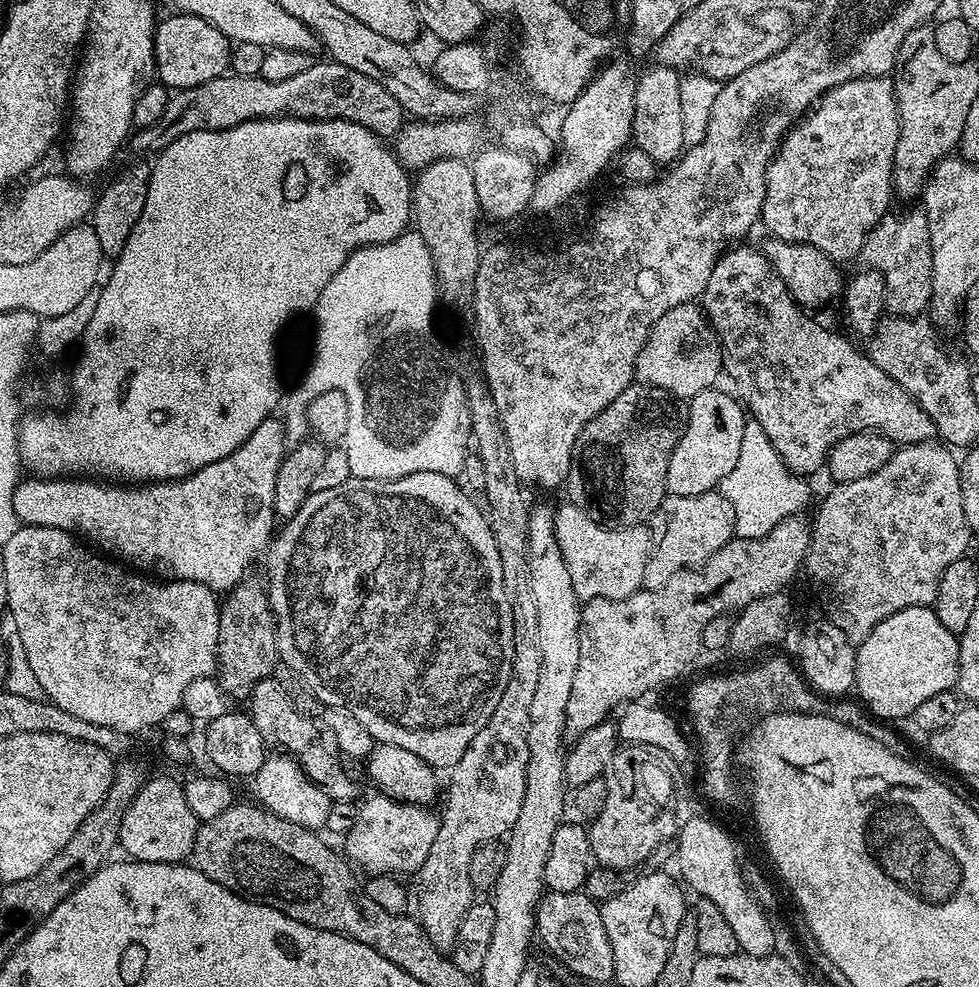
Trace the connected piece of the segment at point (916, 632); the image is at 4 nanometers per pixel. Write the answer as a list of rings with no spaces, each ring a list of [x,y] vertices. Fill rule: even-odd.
[[[931,607],[926,608],[907,608],[906,610],[898,610],[898,614],[890,614],[890,618],[886,618],[882,622],[878,622],[878,626],[874,626],[874,630],[870,630],[863,642],[861,642],[856,650],[856,686],[855,695],[862,701],[863,707],[867,709],[873,717],[879,718],[884,722],[892,722],[888,720],[900,720],[911,717],[914,710],[918,710],[918,706],[922,706],[922,702],[926,702],[926,698],[934,698],[934,694],[942,694],[943,692],[951,692],[957,687],[960,678],[960,641],[957,633],[946,630],[946,626],[942,626],[942,622],[938,622],[935,611]]]

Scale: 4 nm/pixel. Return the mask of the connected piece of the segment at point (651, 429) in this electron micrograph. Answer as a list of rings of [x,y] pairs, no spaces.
[[[633,382],[628,385],[602,414],[592,417],[592,421],[578,434],[572,447],[570,470],[566,481],[567,499],[584,511],[594,522],[607,524],[610,528],[625,528],[631,524],[643,524],[651,518],[664,501],[668,491],[666,486],[666,466],[670,466],[670,454],[678,446],[684,432],[685,413],[675,399],[661,388],[651,388],[649,384]]]

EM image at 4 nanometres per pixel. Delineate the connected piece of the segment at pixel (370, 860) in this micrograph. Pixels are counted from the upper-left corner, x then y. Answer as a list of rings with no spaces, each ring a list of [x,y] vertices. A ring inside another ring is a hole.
[[[375,794],[363,805],[359,805],[354,822],[354,830],[343,837],[343,851],[347,859],[364,874],[387,876],[400,872],[419,873],[430,845],[438,835],[439,815],[428,806],[403,804],[401,800],[391,800],[389,796]],[[348,851],[348,852],[347,852]],[[360,867],[360,868],[359,868]]]

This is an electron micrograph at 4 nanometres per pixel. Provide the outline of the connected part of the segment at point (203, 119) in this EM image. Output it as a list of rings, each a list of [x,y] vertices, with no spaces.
[[[335,62],[327,63],[309,63],[308,68],[302,70],[302,74],[294,74],[294,78],[286,78],[286,82],[270,82],[262,79],[260,75],[225,74],[210,82],[202,82],[202,86],[190,86],[173,91],[166,102],[166,114],[162,114],[162,118],[158,118],[158,122],[154,122],[152,128],[139,129],[131,137],[130,144],[136,148],[159,150],[191,132],[221,132],[238,126],[242,122],[270,120],[282,116],[294,116],[298,120],[345,120],[363,128],[369,128],[381,138],[394,138],[406,122],[406,113],[404,107],[398,102],[398,98],[394,98],[394,94],[390,94],[386,86],[378,86],[374,78],[366,78],[366,74],[358,74],[358,70],[350,70],[350,66],[342,66]]]

